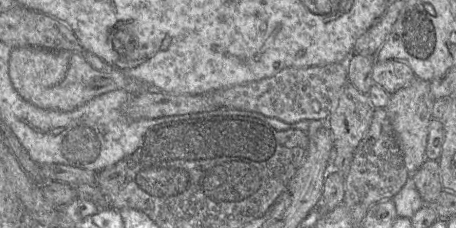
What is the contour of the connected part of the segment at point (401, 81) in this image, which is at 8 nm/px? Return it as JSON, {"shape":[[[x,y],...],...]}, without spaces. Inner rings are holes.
{"shape":[[[375,60],[372,79],[390,95],[401,88],[409,86],[417,79],[410,65],[404,60]]]}

